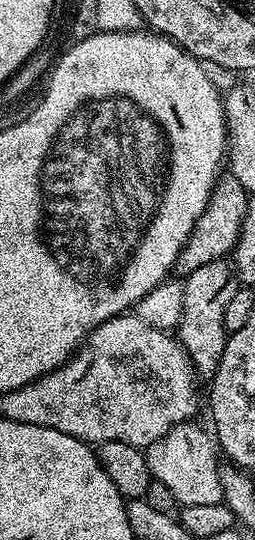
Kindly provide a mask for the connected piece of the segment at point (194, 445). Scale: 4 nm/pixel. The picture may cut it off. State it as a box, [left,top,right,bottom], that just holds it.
[145,421,223,506]

